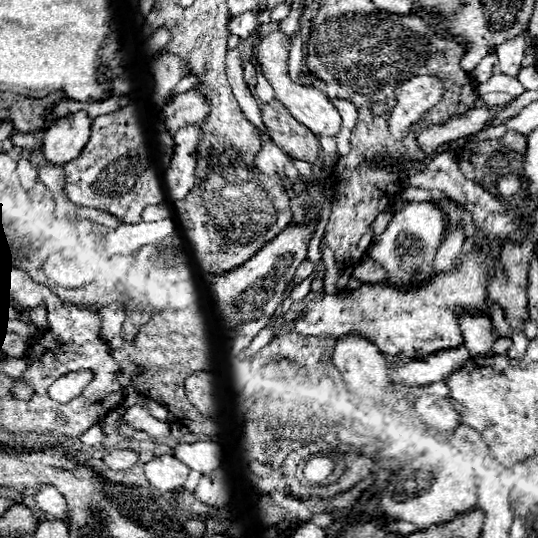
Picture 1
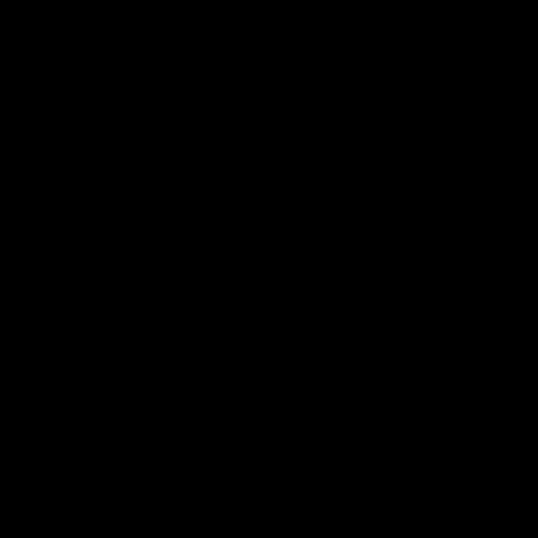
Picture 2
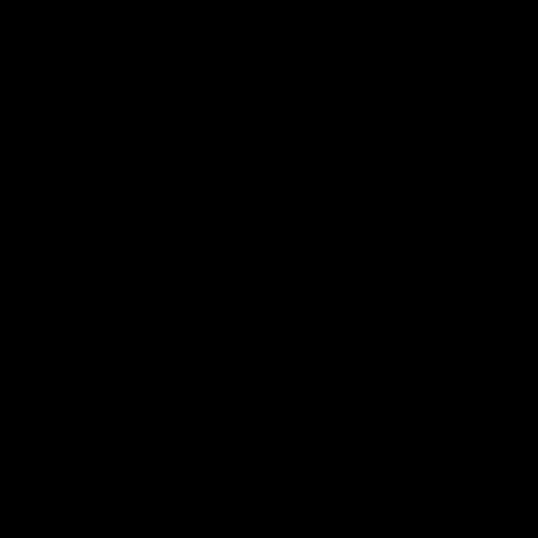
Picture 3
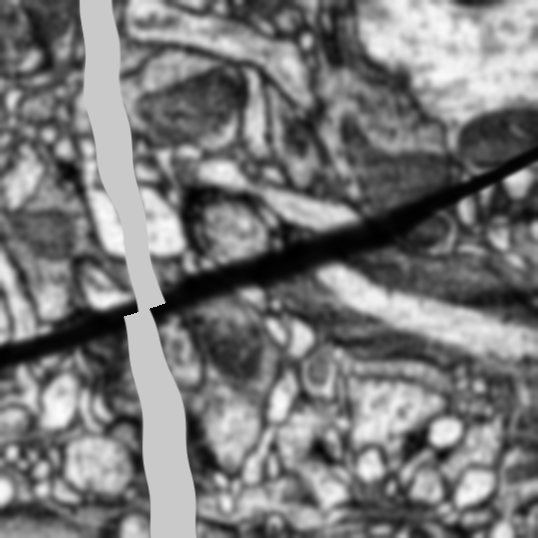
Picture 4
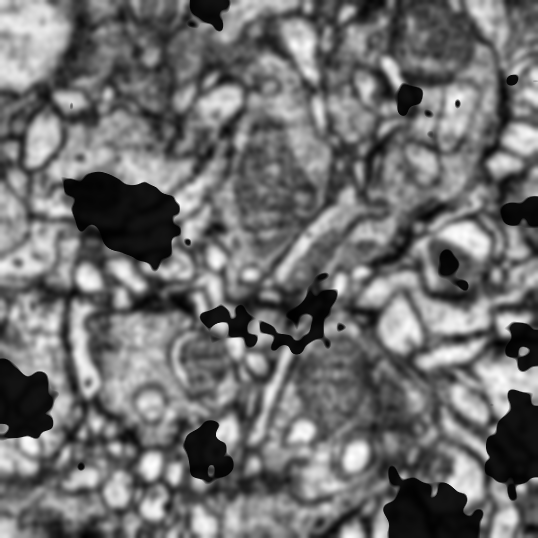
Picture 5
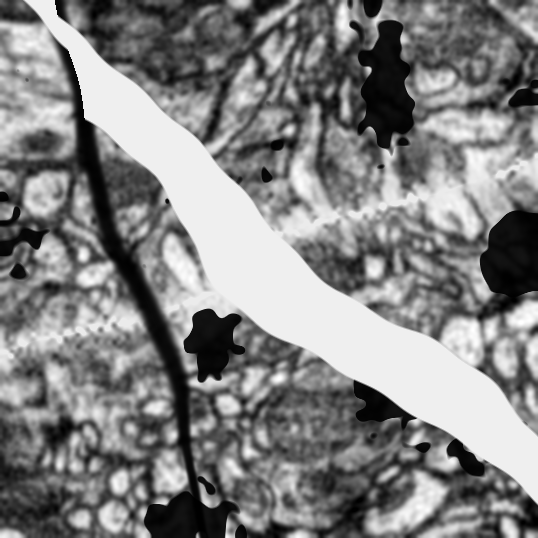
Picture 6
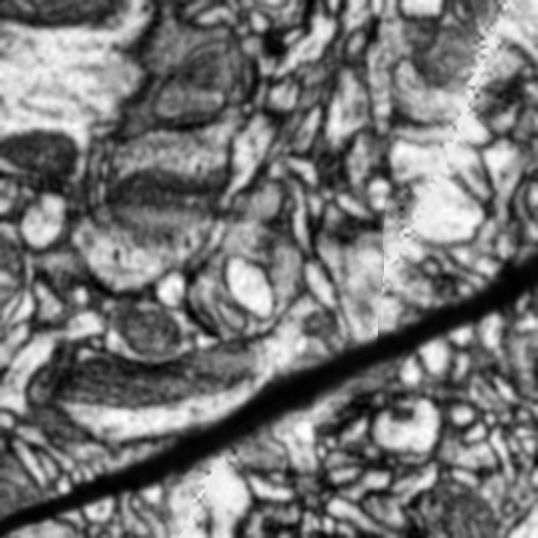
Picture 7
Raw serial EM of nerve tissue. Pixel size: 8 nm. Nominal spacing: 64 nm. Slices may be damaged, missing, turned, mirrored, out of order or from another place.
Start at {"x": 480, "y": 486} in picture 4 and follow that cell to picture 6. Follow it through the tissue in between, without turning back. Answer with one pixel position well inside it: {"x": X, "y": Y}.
{"x": 81, "y": 519}

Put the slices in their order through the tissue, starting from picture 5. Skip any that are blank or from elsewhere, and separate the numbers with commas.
5, 1, 6, 7, 4

